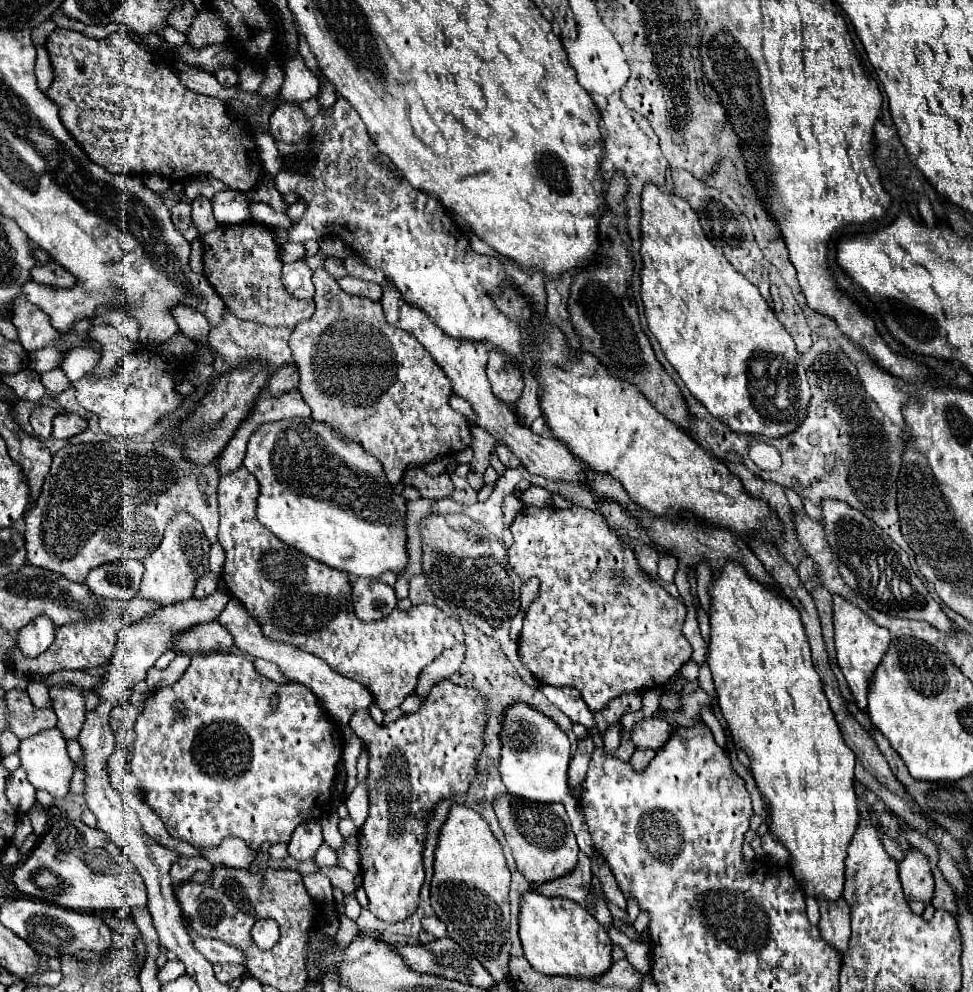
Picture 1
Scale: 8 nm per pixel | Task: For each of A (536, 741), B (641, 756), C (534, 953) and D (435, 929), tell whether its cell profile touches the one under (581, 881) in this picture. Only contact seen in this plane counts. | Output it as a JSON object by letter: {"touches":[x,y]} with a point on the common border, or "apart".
{"A":{"touches":[585,853]},"B":"apart","C":{"touches":[558,896]},"D":"apart"}

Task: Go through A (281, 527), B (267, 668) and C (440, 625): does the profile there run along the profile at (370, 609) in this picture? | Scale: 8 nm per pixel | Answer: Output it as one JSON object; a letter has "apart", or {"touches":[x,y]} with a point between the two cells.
{"A":{"touches":[365,576]},"B":"apart","C":{"touches":[356,615]}}

